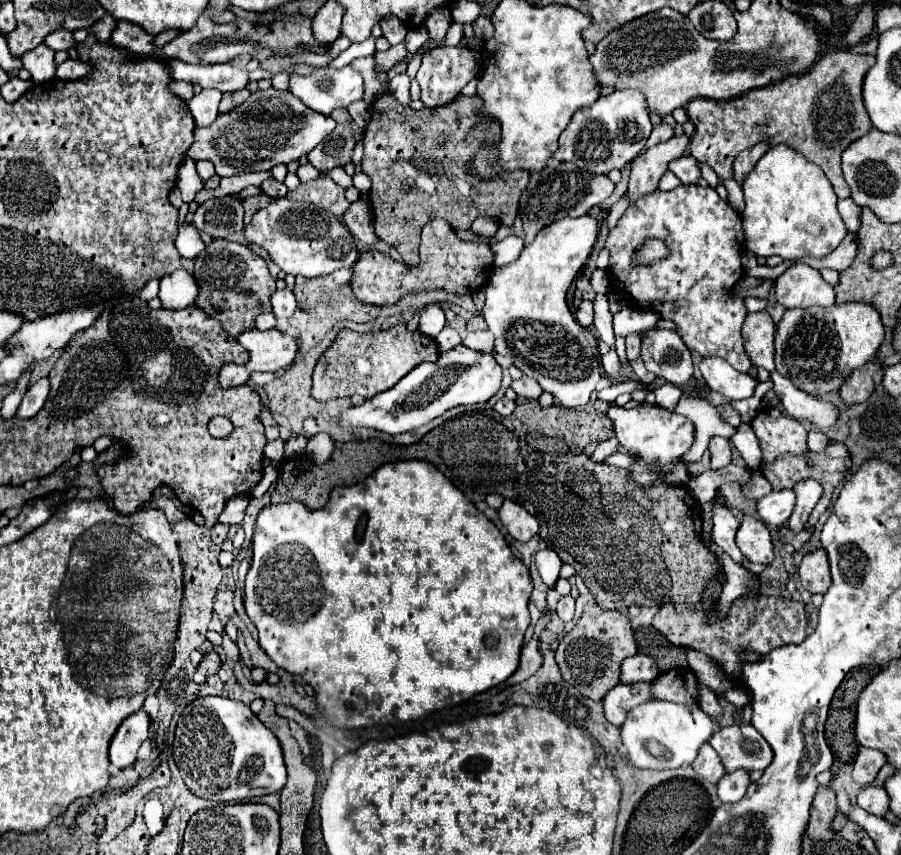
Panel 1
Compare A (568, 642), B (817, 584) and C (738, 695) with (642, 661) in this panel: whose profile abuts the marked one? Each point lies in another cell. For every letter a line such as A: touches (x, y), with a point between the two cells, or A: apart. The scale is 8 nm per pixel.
A: touches (621, 664)
B: apart
C: apart

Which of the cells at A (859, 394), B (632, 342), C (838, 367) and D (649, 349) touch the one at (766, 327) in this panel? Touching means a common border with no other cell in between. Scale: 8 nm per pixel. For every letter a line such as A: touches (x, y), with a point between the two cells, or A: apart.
A: apart
B: apart
C: touches (774, 346)
D: apart

